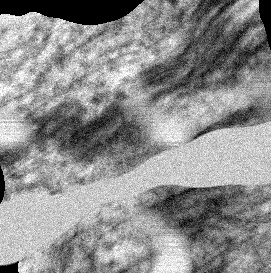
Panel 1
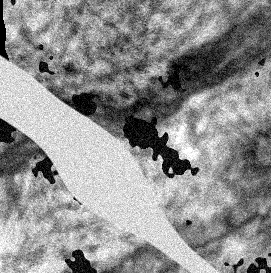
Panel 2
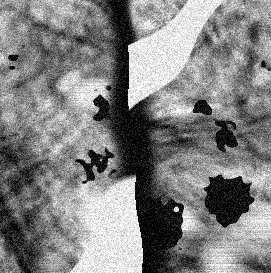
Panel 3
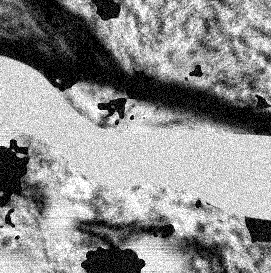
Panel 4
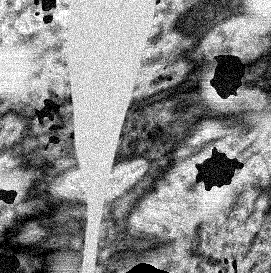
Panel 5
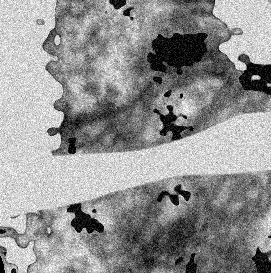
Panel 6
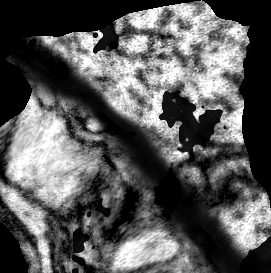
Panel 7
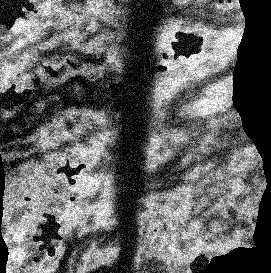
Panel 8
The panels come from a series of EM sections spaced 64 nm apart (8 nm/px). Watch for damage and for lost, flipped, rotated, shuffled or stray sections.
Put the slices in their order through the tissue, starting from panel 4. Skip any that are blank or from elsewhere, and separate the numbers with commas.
4, 8, 2, 1, 6, 7, 3, 5

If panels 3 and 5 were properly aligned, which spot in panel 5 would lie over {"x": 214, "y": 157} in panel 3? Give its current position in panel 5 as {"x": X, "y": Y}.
{"x": 9, "y": 146}

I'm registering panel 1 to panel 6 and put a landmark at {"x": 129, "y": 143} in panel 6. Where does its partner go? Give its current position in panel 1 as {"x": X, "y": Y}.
{"x": 137, "y": 149}

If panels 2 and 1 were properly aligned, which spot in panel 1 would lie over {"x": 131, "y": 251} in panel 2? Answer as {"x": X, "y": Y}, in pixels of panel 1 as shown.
{"x": 146, "y": 254}

